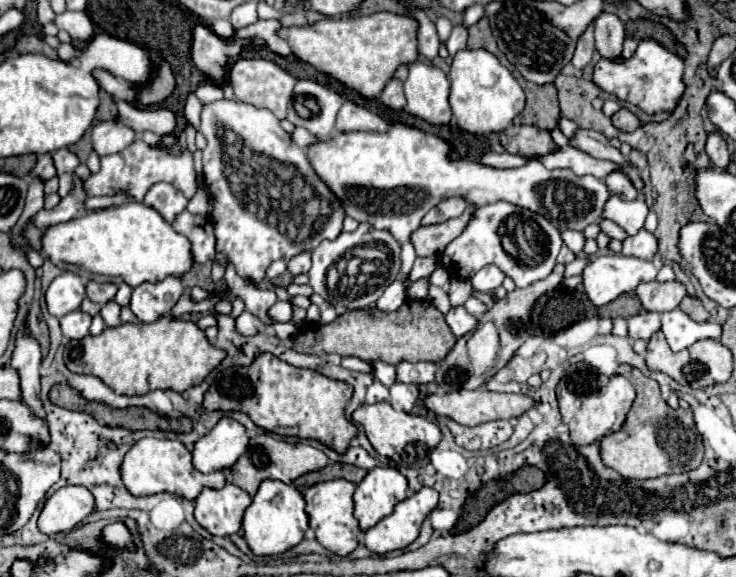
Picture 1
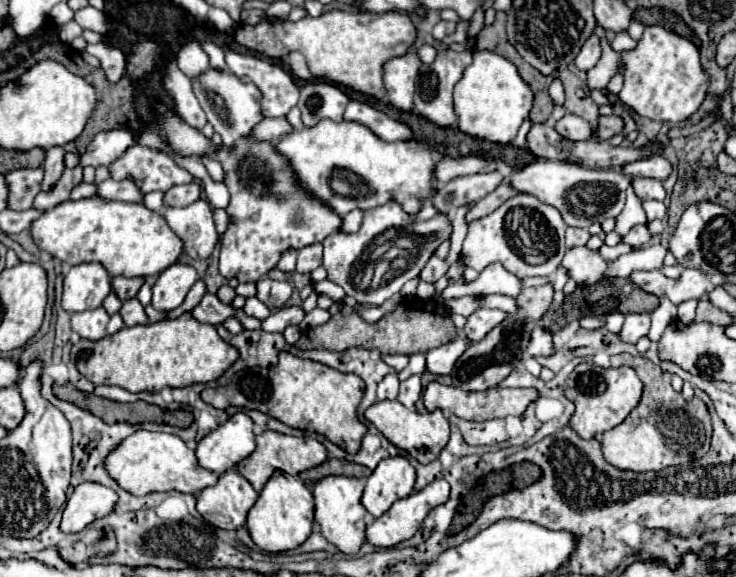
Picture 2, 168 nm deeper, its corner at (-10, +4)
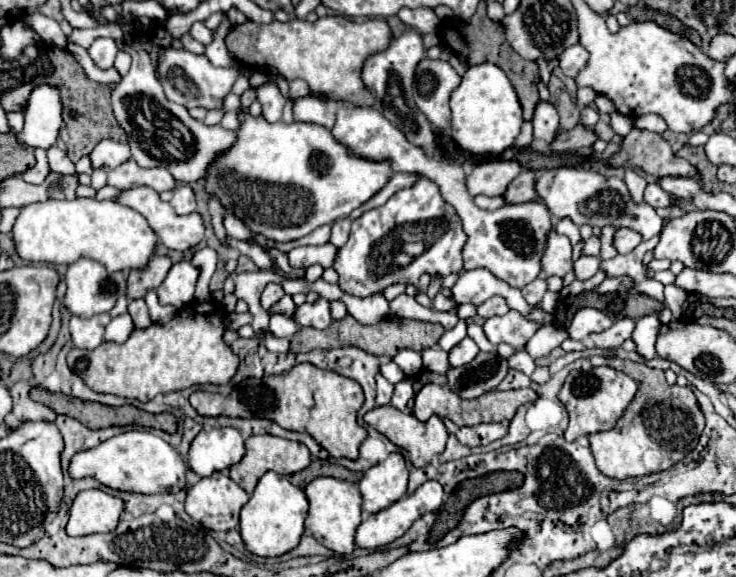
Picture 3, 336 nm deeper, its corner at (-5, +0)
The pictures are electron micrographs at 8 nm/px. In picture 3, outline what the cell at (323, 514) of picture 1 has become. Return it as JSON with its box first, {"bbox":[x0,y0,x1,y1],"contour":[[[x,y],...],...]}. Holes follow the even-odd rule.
{"bbox":[305,478,361,556],"contour":[[[315,478],[307,484],[305,494],[309,500],[309,516],[305,520],[307,532],[335,554],[349,556],[355,548],[355,530],[361,524],[361,494],[357,484],[337,478]]]}

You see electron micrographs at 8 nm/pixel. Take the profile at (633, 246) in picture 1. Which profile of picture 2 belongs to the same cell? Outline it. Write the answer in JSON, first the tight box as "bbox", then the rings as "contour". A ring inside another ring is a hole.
{"bbox":[622,226,650,248],"contour":[[[634,226],[622,240],[626,242],[626,244],[630,244],[632,248],[642,248],[642,246],[646,246],[648,242],[650,242],[650,232],[648,232],[648,228],[646,226]]]}

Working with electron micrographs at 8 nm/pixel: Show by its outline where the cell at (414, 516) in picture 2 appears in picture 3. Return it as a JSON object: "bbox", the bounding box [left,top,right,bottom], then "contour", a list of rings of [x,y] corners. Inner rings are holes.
{"bbox":[355,480,443,550],"contour":[[[429,480],[429,482],[425,482],[423,486],[419,486],[411,496],[403,496],[403,498],[401,498],[399,502],[395,502],[393,506],[381,510],[381,512],[377,512],[377,514],[367,516],[367,518],[359,524],[359,528],[357,528],[355,544],[357,544],[359,548],[369,548],[369,550],[387,546],[387,544],[391,544],[393,540],[401,538],[401,536],[411,528],[411,524],[413,524],[419,516],[423,516],[425,512],[437,512],[437,510],[441,508],[441,504],[443,504],[443,486],[441,486],[439,482],[435,482],[435,480]]]}

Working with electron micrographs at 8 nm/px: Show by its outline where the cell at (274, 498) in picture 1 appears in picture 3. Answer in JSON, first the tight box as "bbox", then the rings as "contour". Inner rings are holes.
{"bbox":[241,472,307,556],"contour":[[[267,472],[241,510],[241,538],[245,548],[255,556],[283,556],[285,552],[293,550],[303,536],[307,508],[307,496],[299,486],[293,486],[287,476]]]}

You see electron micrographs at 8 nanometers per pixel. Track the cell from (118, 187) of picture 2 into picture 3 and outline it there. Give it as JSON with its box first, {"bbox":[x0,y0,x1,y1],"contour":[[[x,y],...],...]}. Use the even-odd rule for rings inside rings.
{"bbox":[117,186,205,252],"contour":[[[141,186],[141,188],[129,188],[129,190],[123,190],[117,198],[121,204],[137,210],[141,216],[145,216],[145,220],[149,222],[149,226],[155,230],[155,234],[159,236],[159,242],[165,244],[167,248],[171,250],[179,250],[179,252],[185,252],[189,248],[195,248],[203,238],[205,238],[205,224],[203,224],[203,218],[193,212],[189,216],[179,216],[177,212],[173,212],[171,204],[169,202],[161,202],[159,200],[159,194],[147,186]]]}

